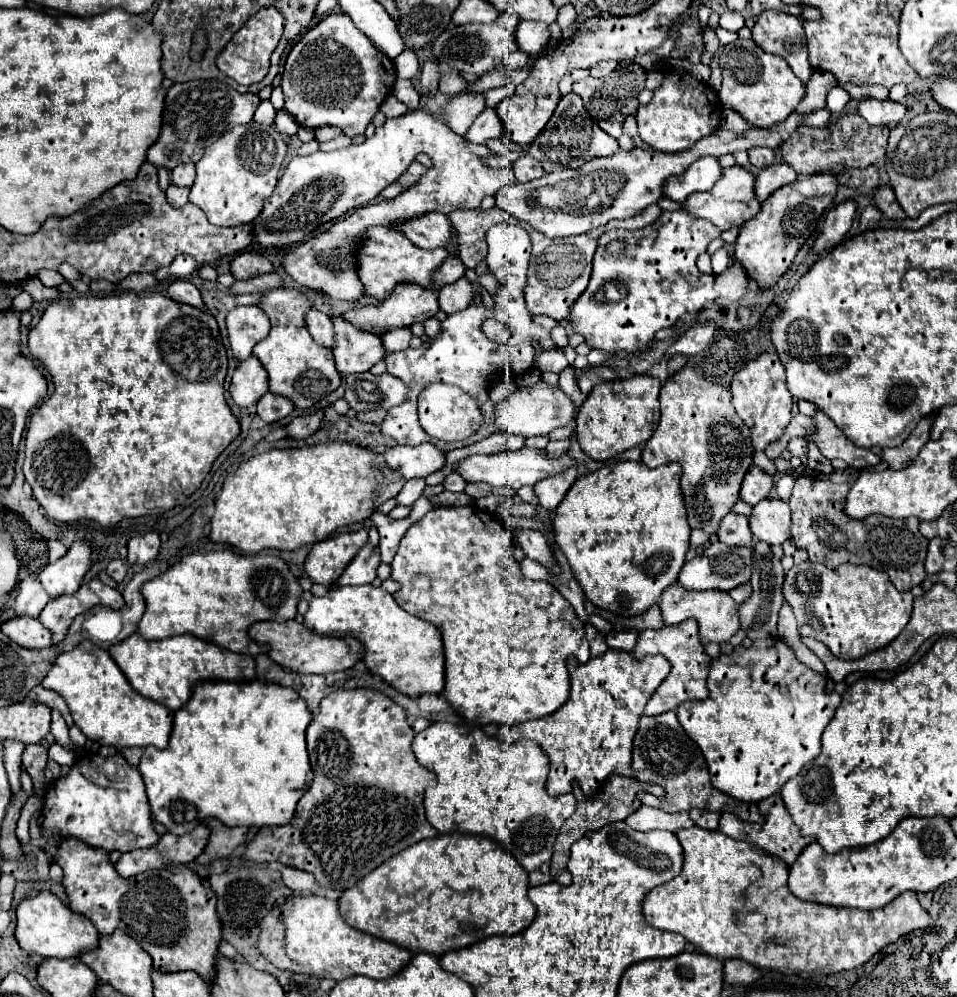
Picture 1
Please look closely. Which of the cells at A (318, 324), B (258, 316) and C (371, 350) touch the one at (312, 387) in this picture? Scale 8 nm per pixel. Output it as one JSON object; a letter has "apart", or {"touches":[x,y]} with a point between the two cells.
{"A":{"touches":[310,333]},"B":{"touches":[269,328]},"C":{"touches":[335,364]}}

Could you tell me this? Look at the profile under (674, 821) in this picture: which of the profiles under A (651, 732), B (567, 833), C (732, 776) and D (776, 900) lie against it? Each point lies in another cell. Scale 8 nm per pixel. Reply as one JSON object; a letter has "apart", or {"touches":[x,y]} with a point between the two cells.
{"A":{"touches":[664,810]},"B":{"touches":[632,812]},"C":"apart","D":{"touches":[684,828]}}

